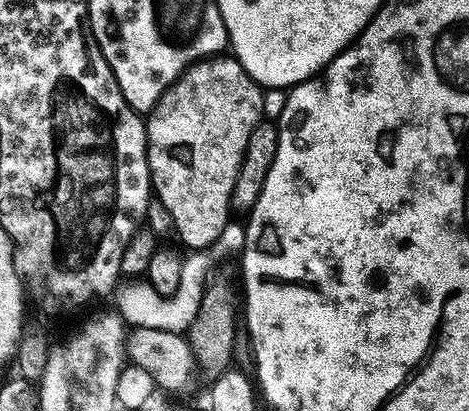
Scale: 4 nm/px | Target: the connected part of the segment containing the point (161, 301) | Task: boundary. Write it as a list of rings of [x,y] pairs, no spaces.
[[[228,222],[222,229],[217,240],[208,247],[206,251],[192,251],[187,259],[184,259],[181,270],[180,283],[177,286],[177,292],[173,295],[163,295],[150,282],[137,278],[128,282],[127,287],[122,287],[121,300],[116,304],[116,311],[122,316],[123,321],[130,327],[156,328],[162,331],[177,331],[186,333],[195,319],[199,317],[200,304],[206,292],[209,283],[209,272],[213,266],[213,256],[231,256],[238,255],[244,246],[246,238],[246,229],[242,223]]]

